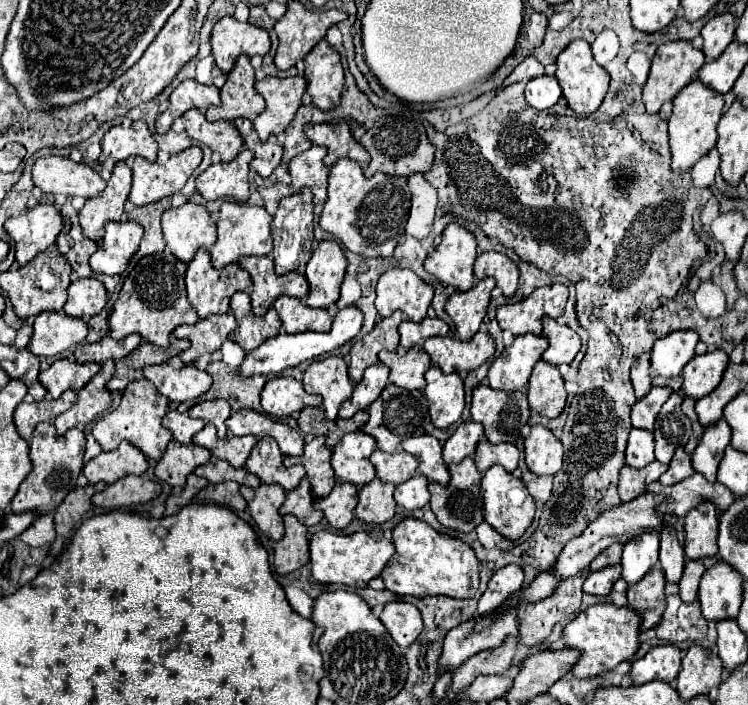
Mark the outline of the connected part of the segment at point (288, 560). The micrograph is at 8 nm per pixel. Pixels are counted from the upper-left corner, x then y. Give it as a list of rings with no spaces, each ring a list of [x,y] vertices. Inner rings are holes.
[[[285,515],[285,535],[275,543],[275,569],[279,575],[301,569],[309,563],[309,533],[295,515]]]

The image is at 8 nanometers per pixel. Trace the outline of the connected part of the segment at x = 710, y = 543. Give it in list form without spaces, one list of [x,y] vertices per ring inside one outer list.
[[[713,503],[695,507],[685,517],[685,555],[687,559],[703,559],[717,555],[719,513]]]

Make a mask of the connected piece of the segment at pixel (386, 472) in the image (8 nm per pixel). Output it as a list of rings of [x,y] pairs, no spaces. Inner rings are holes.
[[[375,449],[371,455],[371,463],[377,469],[377,477],[393,485],[399,485],[411,479],[417,471],[417,461],[407,451],[397,451],[391,455],[391,453],[383,453]]]

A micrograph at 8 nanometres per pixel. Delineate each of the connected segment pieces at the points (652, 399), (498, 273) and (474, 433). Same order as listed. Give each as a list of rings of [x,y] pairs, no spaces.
[[[653,387],[647,397],[639,399],[631,409],[633,427],[651,431],[655,425],[655,419],[659,415],[659,409],[663,407],[663,403],[667,401],[669,395],[671,395],[671,387]]]
[[[497,251],[481,253],[474,263],[474,275],[479,280],[485,279],[485,277],[495,277],[497,287],[503,291],[505,297],[513,297],[517,291],[519,269],[503,253],[497,253]]]
[[[475,421],[461,423],[457,427],[457,431],[443,445],[445,463],[447,465],[455,465],[455,463],[461,463],[465,457],[473,455],[481,437],[483,437],[481,423],[475,423]]]

